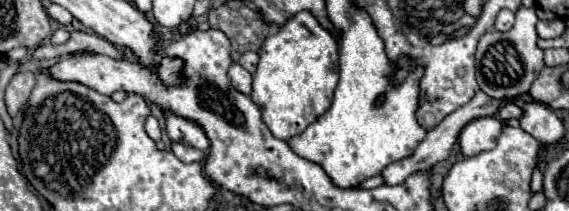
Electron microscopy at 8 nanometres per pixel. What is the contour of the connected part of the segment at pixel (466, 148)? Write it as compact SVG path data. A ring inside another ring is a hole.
M479 117L465 125L465 129L459 135L461 151L465 157L473 157L481 151L489 151L497 145L497 139L501 135L501 121L495 117Z

